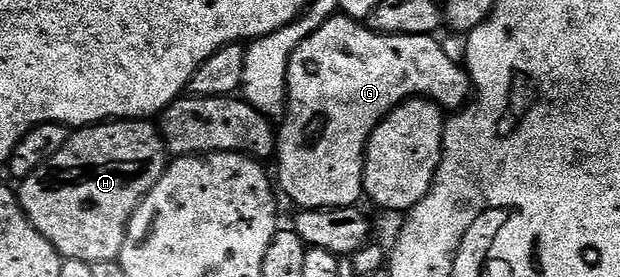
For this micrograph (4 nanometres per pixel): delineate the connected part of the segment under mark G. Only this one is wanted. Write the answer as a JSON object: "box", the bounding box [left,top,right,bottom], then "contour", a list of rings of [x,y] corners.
{"box":[275,16,471,210],"contour":[[[334,16],[295,48],[287,72],[289,102],[277,130],[275,178],[297,208],[337,210],[340,206],[357,206],[362,201],[368,140],[378,124],[402,102],[424,96],[446,111],[457,112],[470,101],[471,83],[464,65],[453,62],[437,40],[433,36],[376,34],[358,19]]]}

